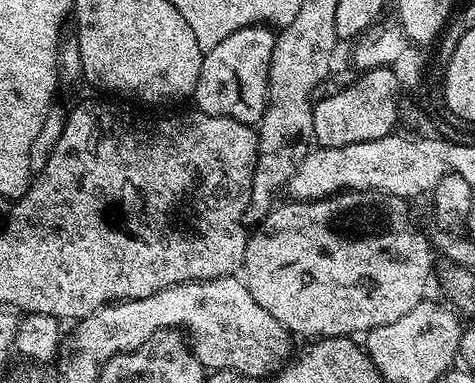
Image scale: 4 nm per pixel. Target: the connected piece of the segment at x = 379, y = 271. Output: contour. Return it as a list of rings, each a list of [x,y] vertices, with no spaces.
[[[344,191],[311,203],[280,204],[248,236],[243,280],[253,299],[295,337],[355,337],[358,331],[389,325],[425,299],[427,282],[433,279],[428,232],[415,224],[407,207],[408,200],[380,191]]]

